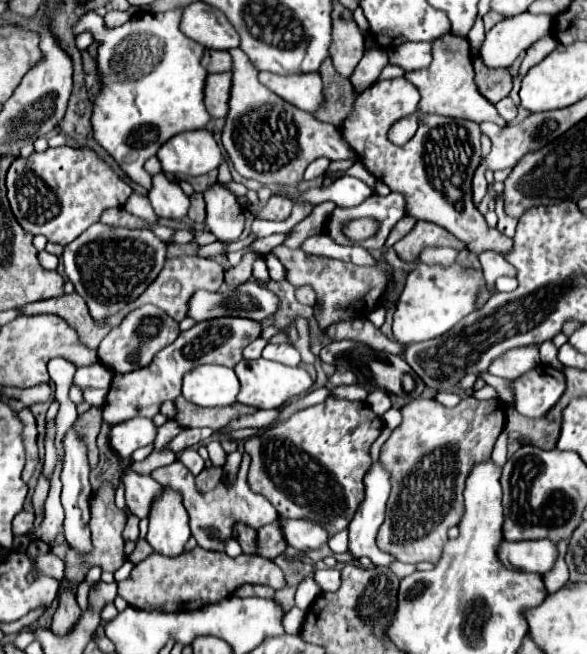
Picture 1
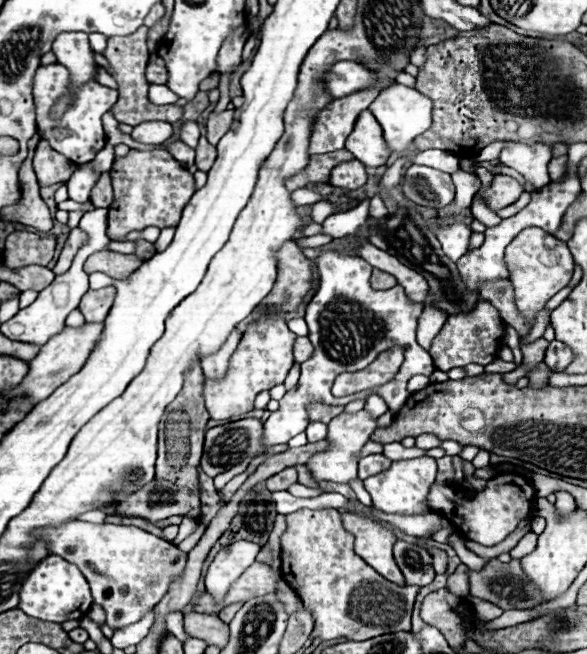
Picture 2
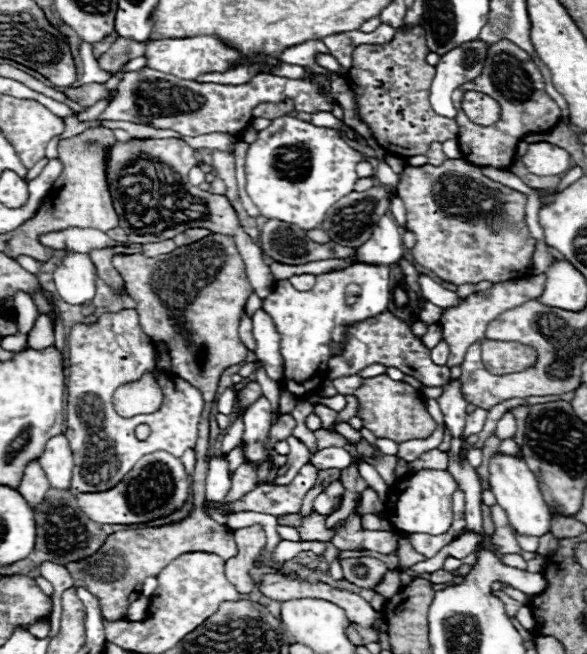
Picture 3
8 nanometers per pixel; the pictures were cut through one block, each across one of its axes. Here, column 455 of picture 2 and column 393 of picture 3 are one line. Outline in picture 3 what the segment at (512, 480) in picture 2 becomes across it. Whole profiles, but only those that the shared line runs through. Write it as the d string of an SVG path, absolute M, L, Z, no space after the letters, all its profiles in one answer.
M418 470L404 478L398 478L388 492L386 518L400 532L414 534L444 534L452 524L452 494L458 490L458 482L446 470Z

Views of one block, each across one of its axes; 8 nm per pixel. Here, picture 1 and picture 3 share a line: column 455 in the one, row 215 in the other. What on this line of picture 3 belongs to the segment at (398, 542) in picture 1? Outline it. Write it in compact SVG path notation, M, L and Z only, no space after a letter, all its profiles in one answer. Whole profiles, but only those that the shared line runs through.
M446 160L440 166L408 166L400 174L398 196L404 202L408 230L416 236L416 246L412 248L412 258L416 264L434 272L438 278L450 284L478 284L478 282L510 282L524 278L530 272L530 262L534 254L536 240L530 236L526 226L526 202L528 198L522 192L516 192L500 182L486 178L480 172L480 166L474 166L466 160Z

